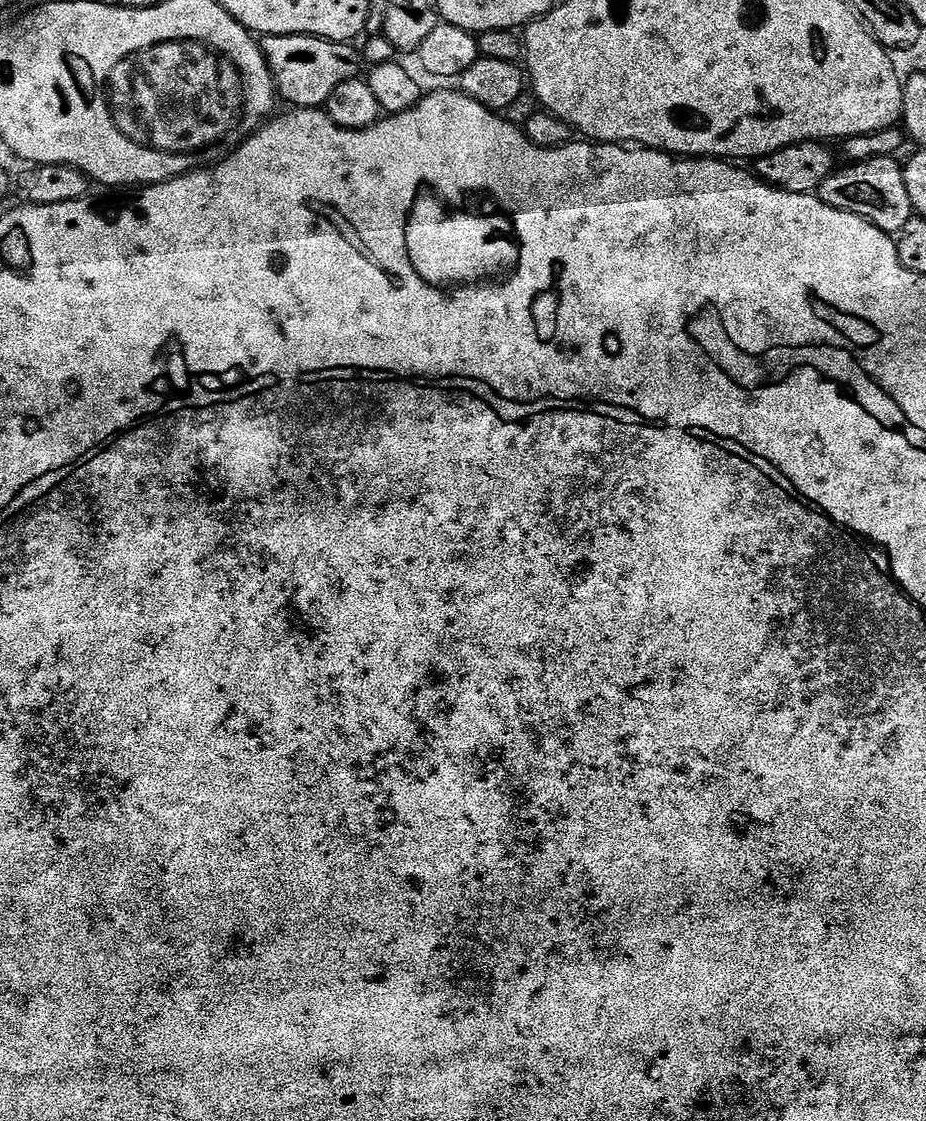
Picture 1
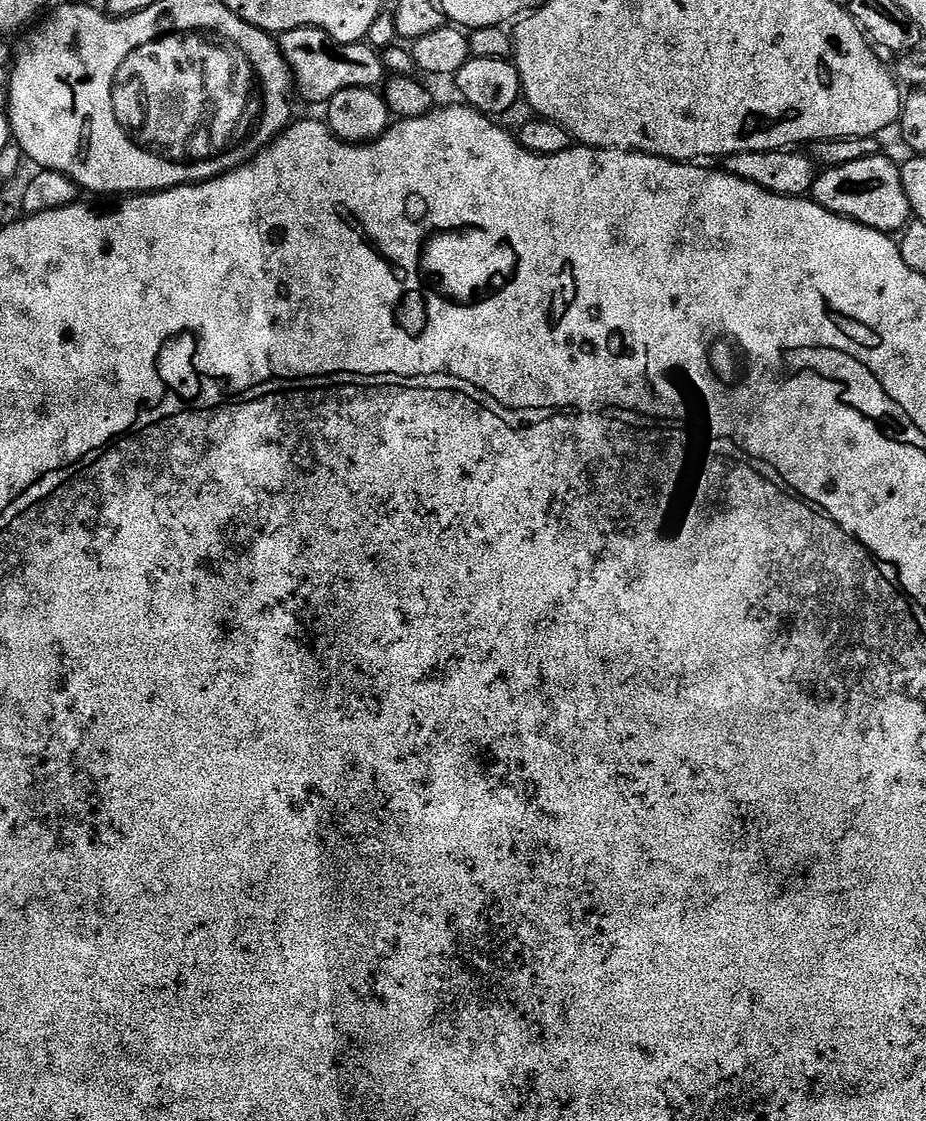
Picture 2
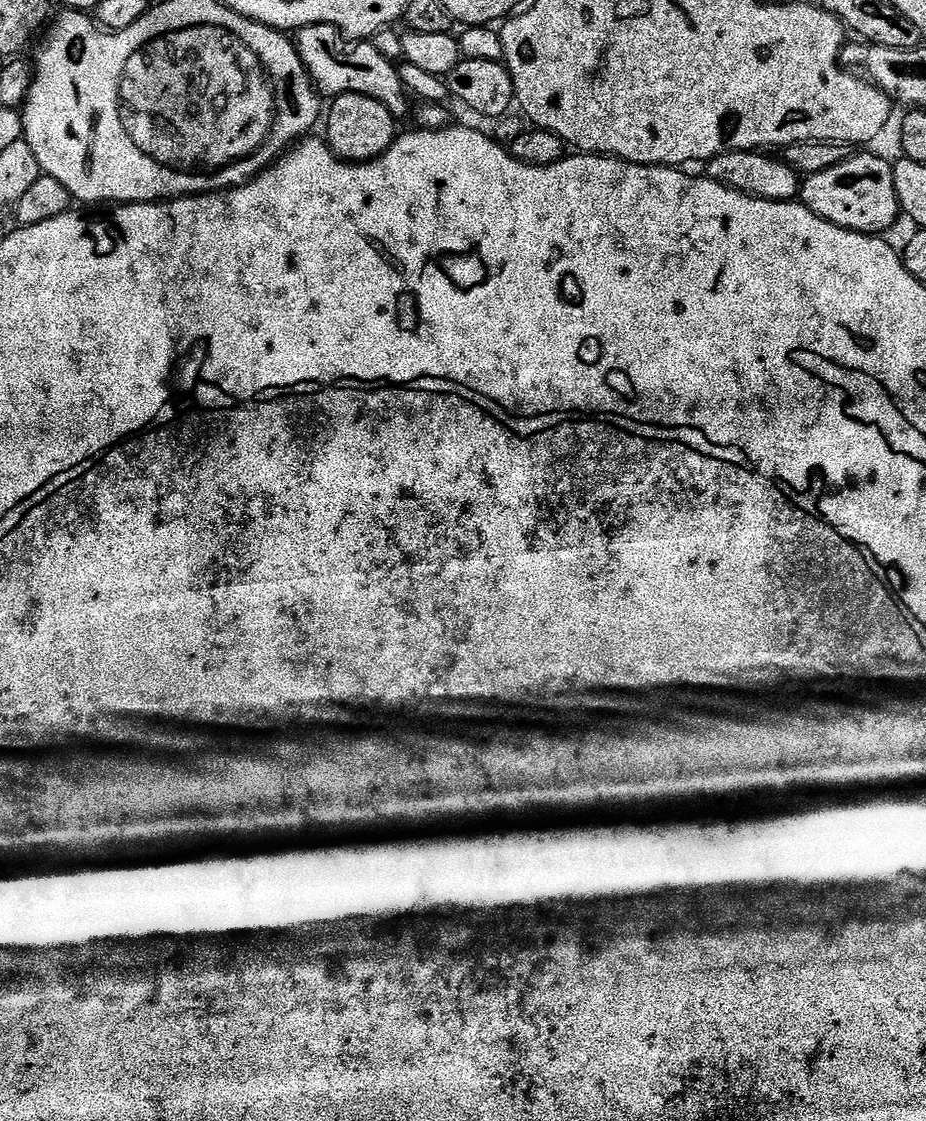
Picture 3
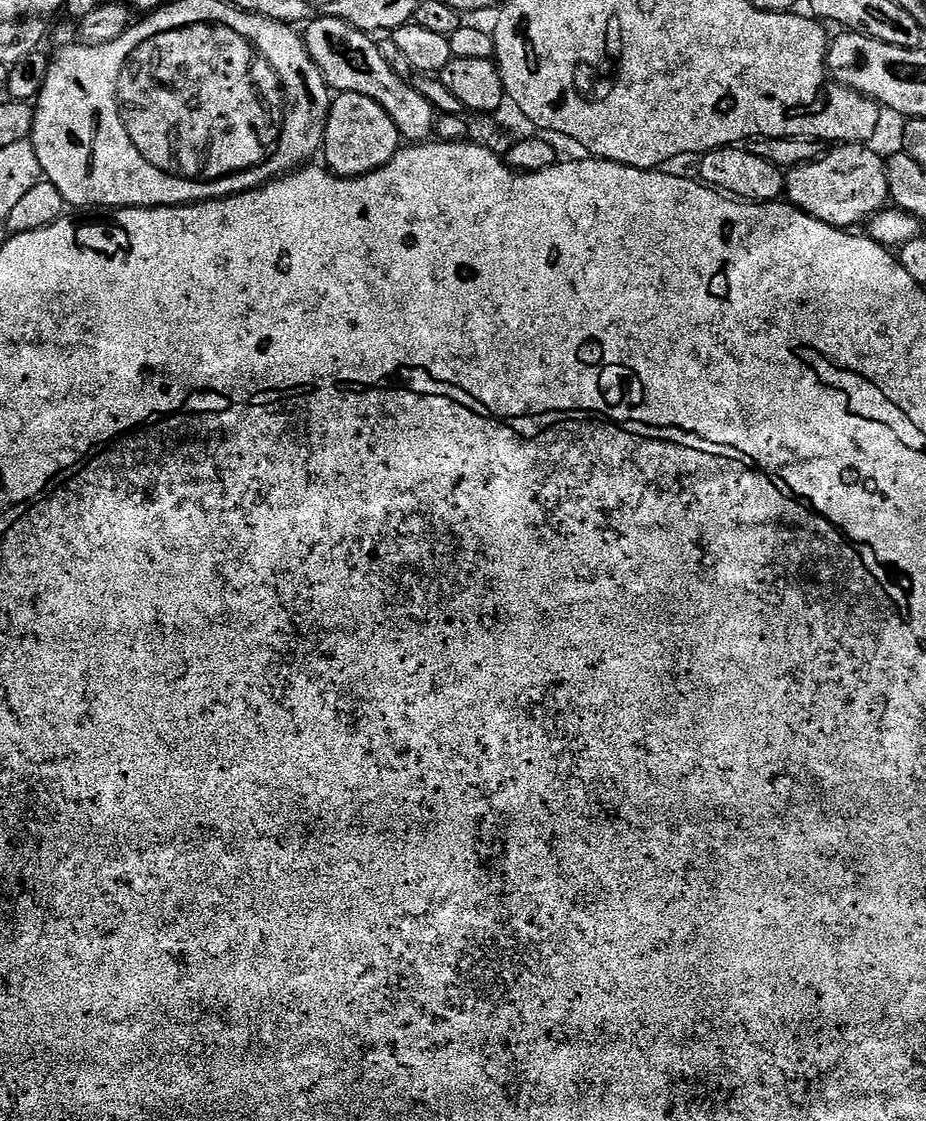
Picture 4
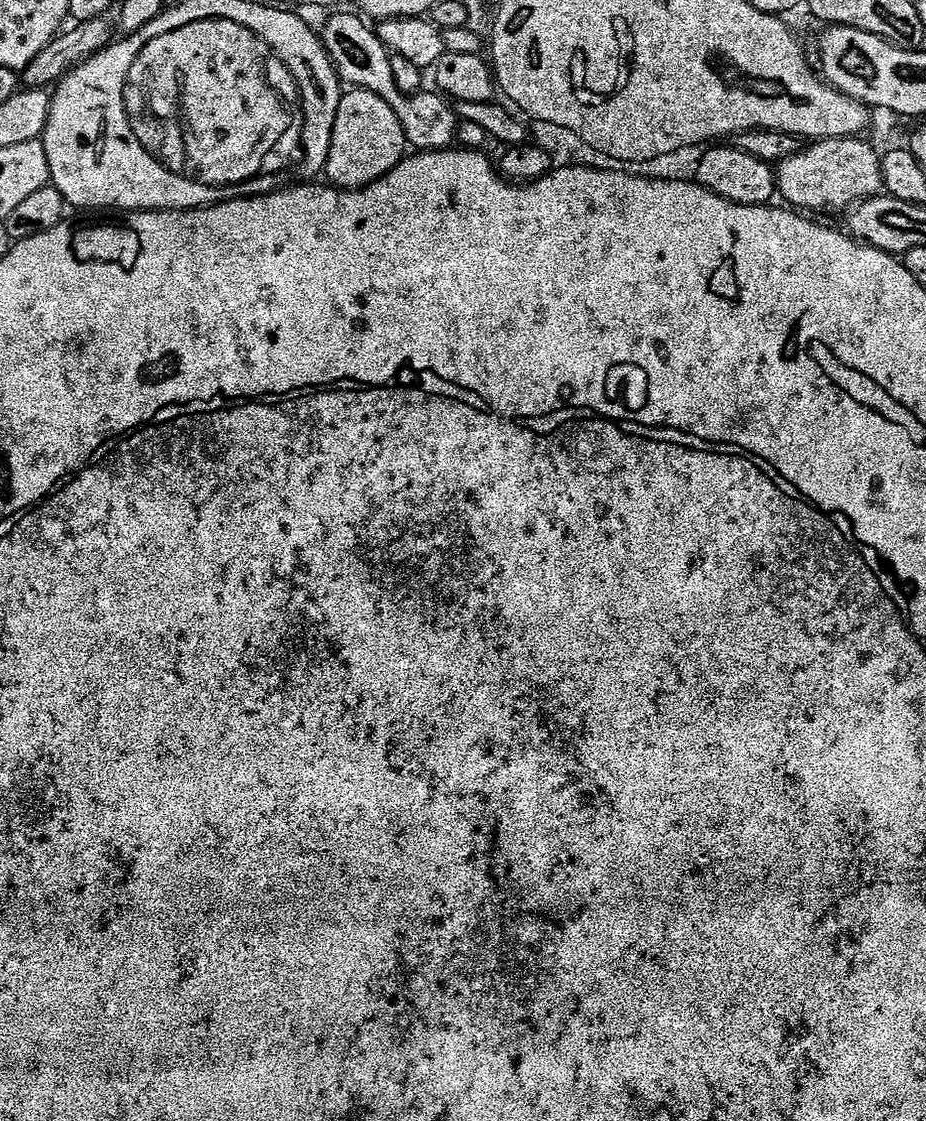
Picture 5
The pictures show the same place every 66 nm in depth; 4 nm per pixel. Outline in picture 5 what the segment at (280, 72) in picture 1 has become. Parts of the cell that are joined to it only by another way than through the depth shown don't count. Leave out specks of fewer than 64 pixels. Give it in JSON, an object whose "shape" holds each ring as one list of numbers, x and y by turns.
{"shape":[[348,12,342,13,341,16,332,16,324,24,324,32,322,28,324,49,330,54,341,81,352,88,370,90,386,101,394,110,394,114,398,114,398,122,402,122,404,136,416,152,443,152,451,149,457,143,458,117,455,107,435,91,432,93,428,92,429,90,421,90,414,96,408,96,398,90,398,85,394,83,394,70,390,70,392,56,388,47,373,29,371,32,367,28,369,25,359,15,356,16,351,16]]}

